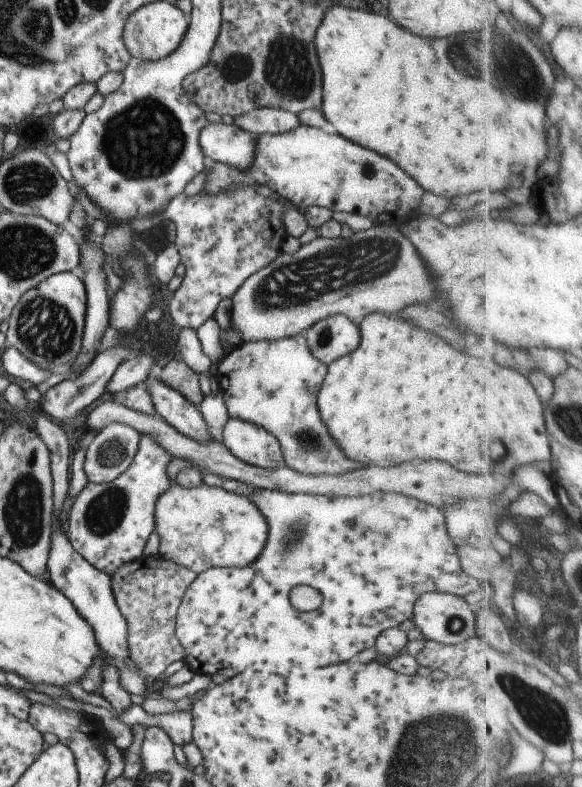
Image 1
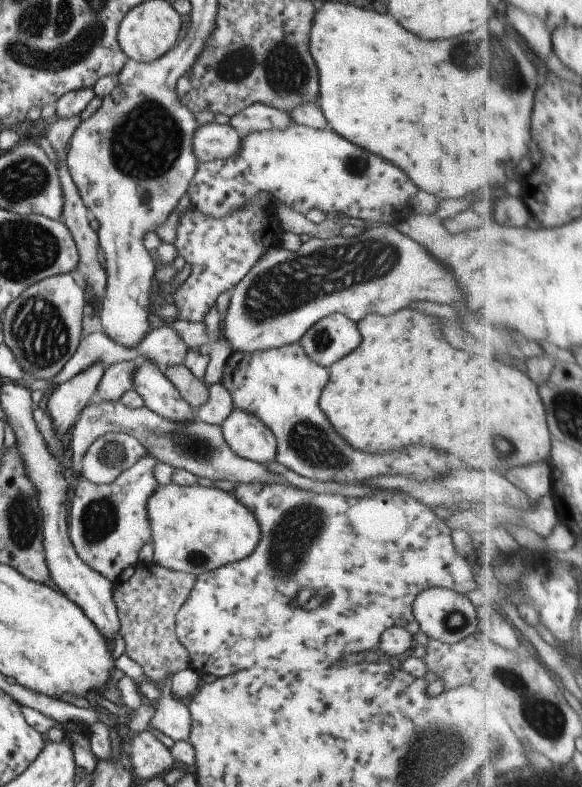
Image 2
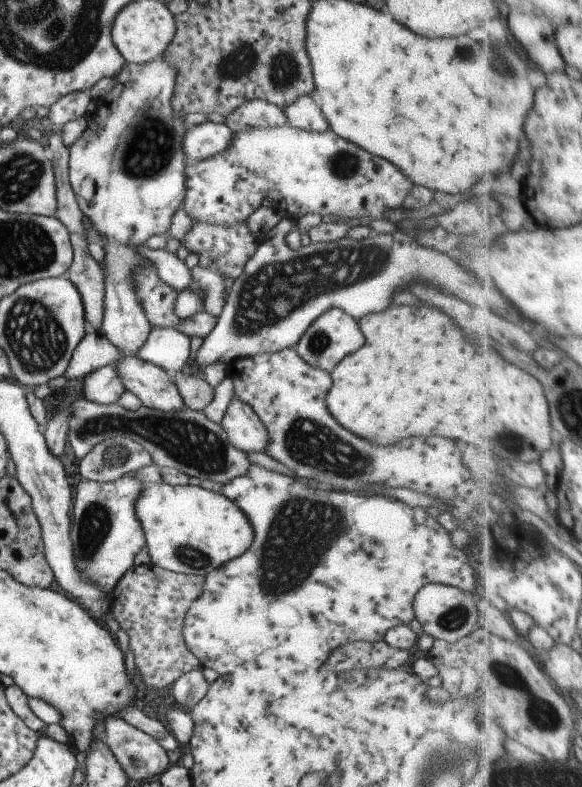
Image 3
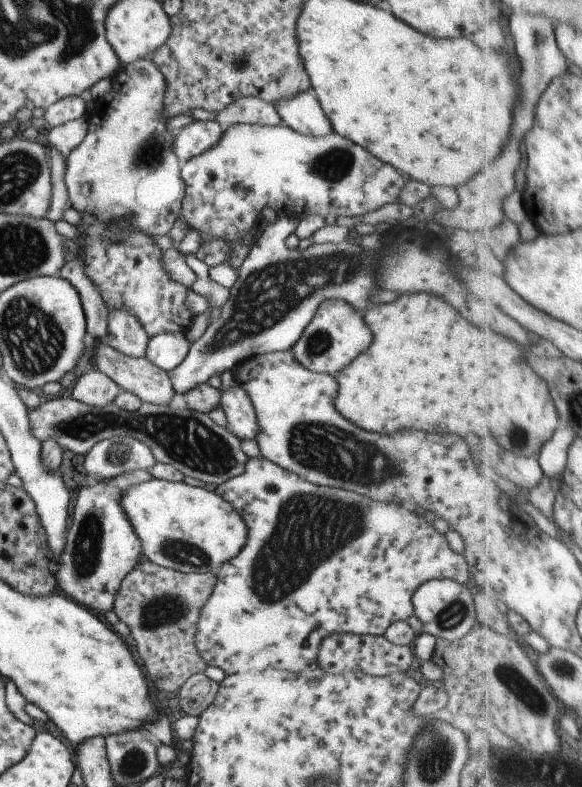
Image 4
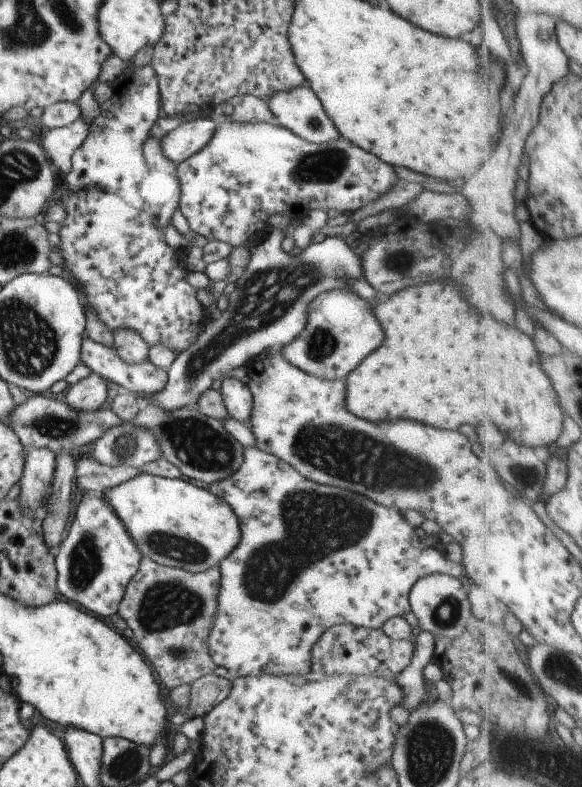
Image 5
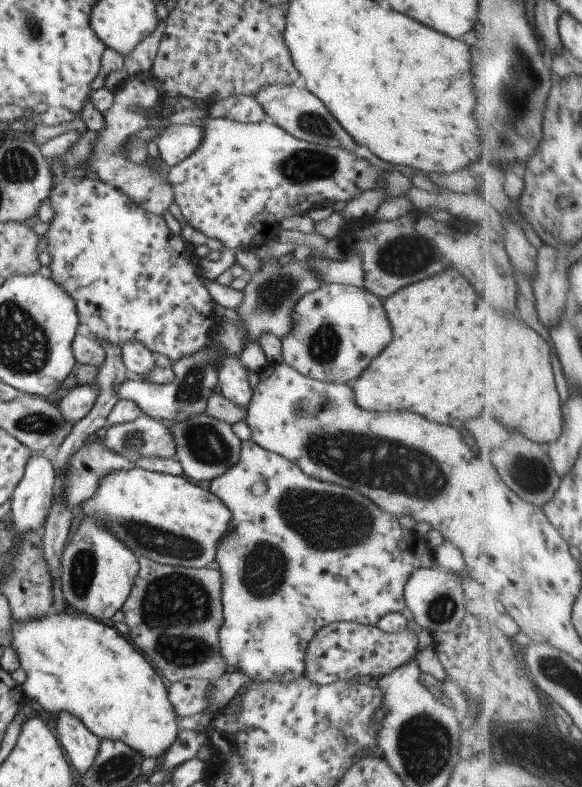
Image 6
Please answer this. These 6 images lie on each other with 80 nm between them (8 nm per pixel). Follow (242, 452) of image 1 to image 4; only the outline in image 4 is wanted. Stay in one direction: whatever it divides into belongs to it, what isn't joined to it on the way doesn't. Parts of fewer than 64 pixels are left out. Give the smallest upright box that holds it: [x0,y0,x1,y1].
[218,383,258,439]

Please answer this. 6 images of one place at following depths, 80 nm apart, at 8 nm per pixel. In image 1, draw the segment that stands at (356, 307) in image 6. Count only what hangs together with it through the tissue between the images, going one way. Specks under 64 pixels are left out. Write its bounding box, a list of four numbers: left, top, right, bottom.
[303,315,360,365]

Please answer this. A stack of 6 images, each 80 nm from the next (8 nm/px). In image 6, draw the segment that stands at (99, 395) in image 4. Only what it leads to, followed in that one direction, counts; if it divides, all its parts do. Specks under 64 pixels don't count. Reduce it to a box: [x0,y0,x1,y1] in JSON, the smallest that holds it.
[57,384,97,425]

